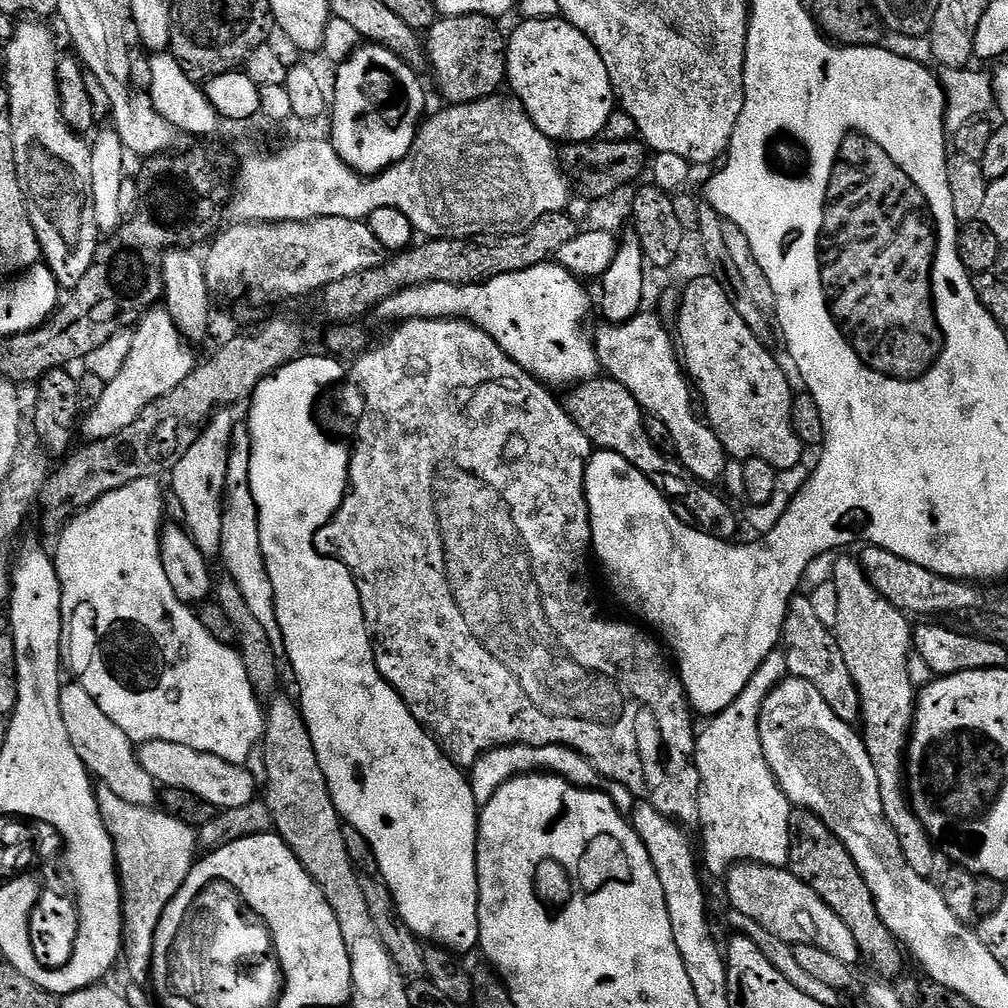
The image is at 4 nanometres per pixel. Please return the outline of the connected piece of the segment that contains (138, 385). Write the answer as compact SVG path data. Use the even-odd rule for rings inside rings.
M157 306L142 316L132 332L130 358L126 358L126 366L122 366L120 373L105 383L102 390L102 402L98 402L98 406L94 406L94 410L83 417L83 435L85 432L89 441L110 438L118 434L118 430L126 430L126 426L130 426L130 422L134 422L134 418L138 418L138 414L142 414L142 410L150 406L150 402L162 398L162 394L170 394L170 390L174 390L174 386L178 386L182 378L190 375L198 363L198 357L187 347L191 348L180 335L178 326L168 313L167 307Z

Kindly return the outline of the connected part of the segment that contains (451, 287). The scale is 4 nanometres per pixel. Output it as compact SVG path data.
M549 262L547 264L539 264L538 266L530 266L521 272L514 274L502 274L498 278L490 278L482 284L451 284L450 282L430 282L422 286L410 286L406 290L402 290L398 294L394 294L390 298L386 298L378 307L378 314L384 320L396 320L392 322L403 322L405 320L467 320L468 323L478 326L486 334L490 334L490 338L494 338L494 342L498 342L498 346L502 346L502 350L511 360L518 362L518 366L525 368L529 374L535 376L537 380L545 385L552 384L568 384L567 386L575 386L586 382L587 380L597 379L601 375L600 360L596 356L596 346L590 332L584 329L584 323L588 320L588 311L593 311L594 300L588 297L588 292L583 288L581 281L572 273L567 272L565 268L558 262Z

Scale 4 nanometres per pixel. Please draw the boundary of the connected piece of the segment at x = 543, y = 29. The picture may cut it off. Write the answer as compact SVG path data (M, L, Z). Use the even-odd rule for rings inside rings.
M563 18L521 19L519 23L512 36L510 32L506 40L507 87L522 102L534 126L538 126L538 130L542 130L542 134L546 134L553 142L585 144L587 140L597 139L603 133L606 118L610 118L618 104L610 74L606 70L606 62L602 62L602 54L598 54L598 50L590 42L590 38L582 34L582 30Z

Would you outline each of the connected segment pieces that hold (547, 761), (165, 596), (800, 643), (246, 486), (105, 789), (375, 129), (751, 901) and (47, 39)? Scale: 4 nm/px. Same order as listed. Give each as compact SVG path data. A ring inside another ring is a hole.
M507 744L505 748L495 748L484 756L479 756L472 763L470 771L467 773L468 785L474 794L474 802L477 806L483 806L502 790L506 782L510 782L516 776L530 776L533 774L547 774L549 776L561 776L566 782L570 782L579 788L595 788L604 792L614 802L614 806L622 813L631 813L638 801L626 786L622 786L613 780L605 780L594 770L594 766L582 754L578 754L572 748L567 748L561 744L551 744L550 746L530 746L529 744Z
M139 480L130 482L110 494L106 494L98 502L94 502L89 508L76 513L59 533L60 545L54 551L56 573L62 586L62 618L64 619L63 651L66 653L66 664L72 667L75 679L102 706L106 718L114 722L137 745L145 744L147 740L161 740L162 742L178 742L178 746L190 746L190 750L198 750L206 754L214 754L231 764L247 765L252 751L257 751L264 734L265 709L258 699L255 690L250 686L250 680L246 674L246 666L242 666L242 658L239 651L233 645L218 642L206 626L202 626L199 615L189 605L183 604L174 594L174 586L170 586L170 578L166 578L166 570L162 570L162 558L160 557L160 529L165 523L164 517L164 492L160 489L161 481Z
M797 594L788 604L788 613L784 623L782 651L788 663L789 673L799 680L810 682L818 694L842 718L842 722L855 725L860 719L860 699L854 686L854 678L850 678L850 670L846 670L846 658L842 658L842 650L838 646L833 629L822 626L822 622L814 615L814 602L811 595Z
M240 422L232 429L230 458L226 466L226 486L224 487L224 513L222 514L222 546L219 563L224 563L223 571L238 582L246 606L250 606L254 618L266 629L270 637L270 646L280 654L284 651L282 630L278 626L278 614L274 606L274 586L270 586L270 574L262 558L262 538L258 530L258 506L250 490L250 454L252 453L252 435L248 433L247 423Z
M97 783L95 790L102 822L114 842L116 871L120 874L120 901L124 907L122 964L128 967L134 983L147 985L158 922L162 922L166 906L170 906L174 894L182 890L182 882L186 882L198 859L198 832L186 822L178 822L178 818L166 815L163 810L134 806L134 802L118 798L110 786Z
M371 42L357 48L351 58L335 69L336 96L334 92L334 99L330 104L330 117L332 116L330 143L356 172L361 174L384 172L392 164L404 160L412 149L422 117L425 115L424 88L416 77L416 71L413 65L402 57L395 56L389 48Z
M745 862L733 866L724 882L728 900L732 903L731 911L754 918L758 926L766 926L766 930L782 938L782 942L818 946L818 950L827 950L833 958L851 965L861 959L860 947L854 942L854 934L850 934L846 922L842 922L842 918L838 918L838 914L834 914L834 910L830 910L830 906L826 906L810 886L806 886L806 882L799 880L787 868Z
M28 18L16 28L8 49L4 52L4 80L8 90L8 105L12 119L14 138L14 158L20 184L24 188L24 200L28 204L28 217L38 234L40 254L43 263L54 274L61 289L71 290L82 282L86 270L96 257L96 249L102 240L102 233L95 222L94 189L91 178L92 149L89 141L81 133L74 131L62 118L58 78L56 77L56 40L47 28L47 23L36 18Z

